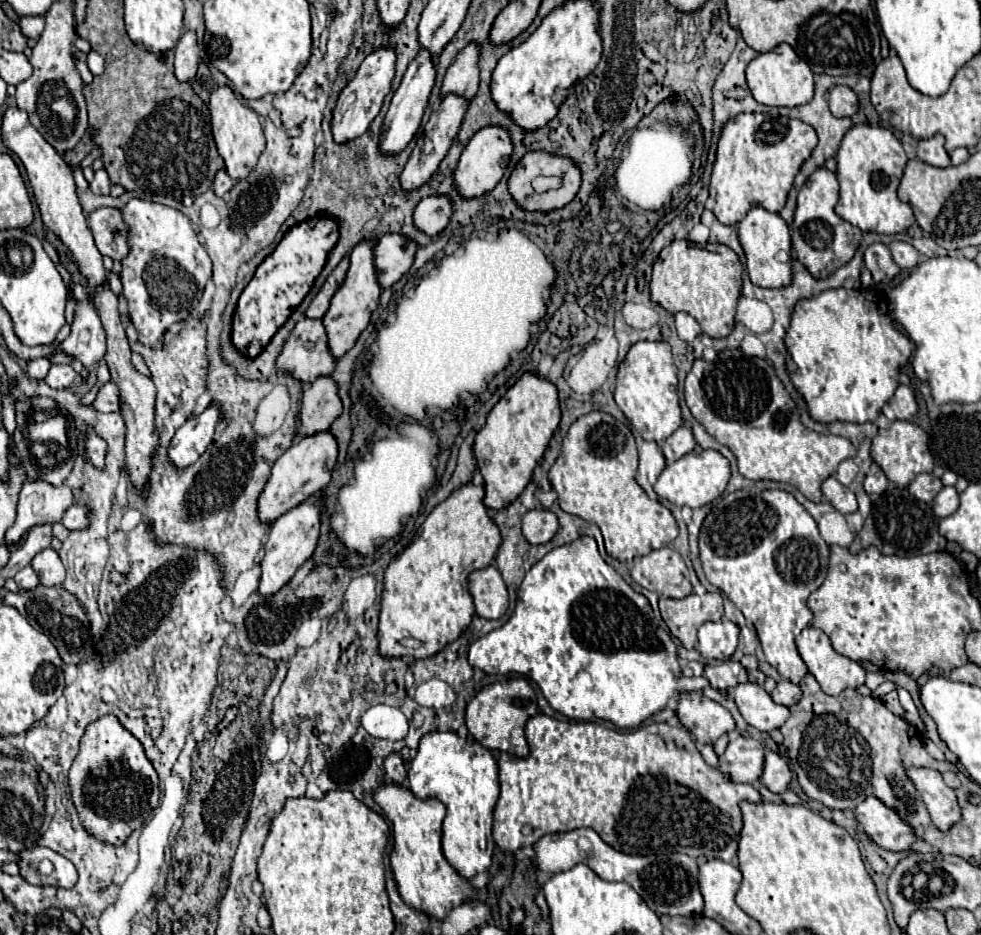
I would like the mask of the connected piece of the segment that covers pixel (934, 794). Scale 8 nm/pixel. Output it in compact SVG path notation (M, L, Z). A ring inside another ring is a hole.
M911 767L907 771L909 779L915 783L917 793L921 795L933 825L939 831L949 831L955 823L961 821L961 809L955 797L955 791L945 785L943 777L935 769L923 769L923 767Z

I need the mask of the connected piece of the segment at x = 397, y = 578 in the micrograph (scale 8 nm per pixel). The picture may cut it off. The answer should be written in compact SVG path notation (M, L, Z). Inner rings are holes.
M473 483L463 485L453 491L443 503L439 503L417 529L411 545L397 555L385 571L385 589L381 595L381 613L379 613L379 645L377 653L387 659L415 657L427 659L437 655L445 645L453 643L471 623L475 615L473 597L467 589L467 575L475 569L487 567L501 545L501 533L497 525L489 519L487 507L483 505L485 489L483 485L475 487Z

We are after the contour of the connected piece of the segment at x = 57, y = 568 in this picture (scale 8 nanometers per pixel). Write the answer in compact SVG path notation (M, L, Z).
M51 547L39 551L39 553L33 557L31 567L33 567L35 573L39 575L39 583L45 585L45 587L63 585L63 581L65 581L65 567L63 567L57 551L51 549Z

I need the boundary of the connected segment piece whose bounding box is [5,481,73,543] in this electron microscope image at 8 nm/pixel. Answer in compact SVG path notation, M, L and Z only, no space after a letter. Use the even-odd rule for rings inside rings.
M25 481L19 493L17 521L7 531L7 541L19 541L35 525L57 523L63 519L65 511L73 505L73 495L67 485L53 487L45 481Z

